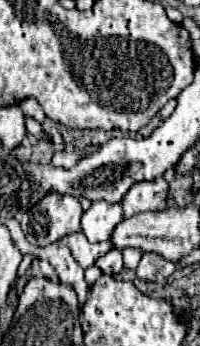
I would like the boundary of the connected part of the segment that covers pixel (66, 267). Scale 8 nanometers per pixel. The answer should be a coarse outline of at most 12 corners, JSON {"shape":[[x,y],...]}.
{"shape":[[64,242],[46,246],[59,280],[74,286],[82,310],[90,286]]}

